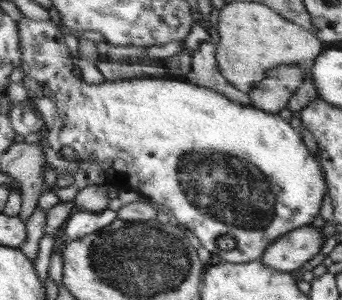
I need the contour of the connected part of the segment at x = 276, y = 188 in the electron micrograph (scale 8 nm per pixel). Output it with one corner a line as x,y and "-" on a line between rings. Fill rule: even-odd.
22,17
18,20
18,30
20,30
20,49
21,49
21,65
24,70
24,77
19,85
22,85
28,93
28,103
41,112
43,118
43,127
39,132
43,138
37,142
43,150
43,164
48,168
53,168
56,174
74,175
79,169
81,162
91,160
101,168
102,175
105,179
115,185
118,189
137,191
144,198
155,201
158,205
167,206
172,214
177,218
178,224
194,234
202,246
209,250
210,253
221,254
231,263
243,263
258,261
274,241
278,240
282,235
292,232
294,229
300,229
310,224
320,212
320,204
322,204
322,196
326,192
326,181
324,180
323,168
314,160
314,156
308,152
308,148
302,144
300,133
296,132
288,121
282,120
278,113
270,113
252,106
242,105
233,102
225,95
219,94
217,91
211,90
209,87
198,86
189,83
180,78
160,77
144,77
120,79
119,81
103,81
100,84
90,84
82,78
76,78
72,72
72,62
70,62
70,52
64,44
64,34
60,32
60,28
50,21
38,22
37,20
-
220,236
232,236
236,240
236,246
231,251
221,251
216,247
216,238

